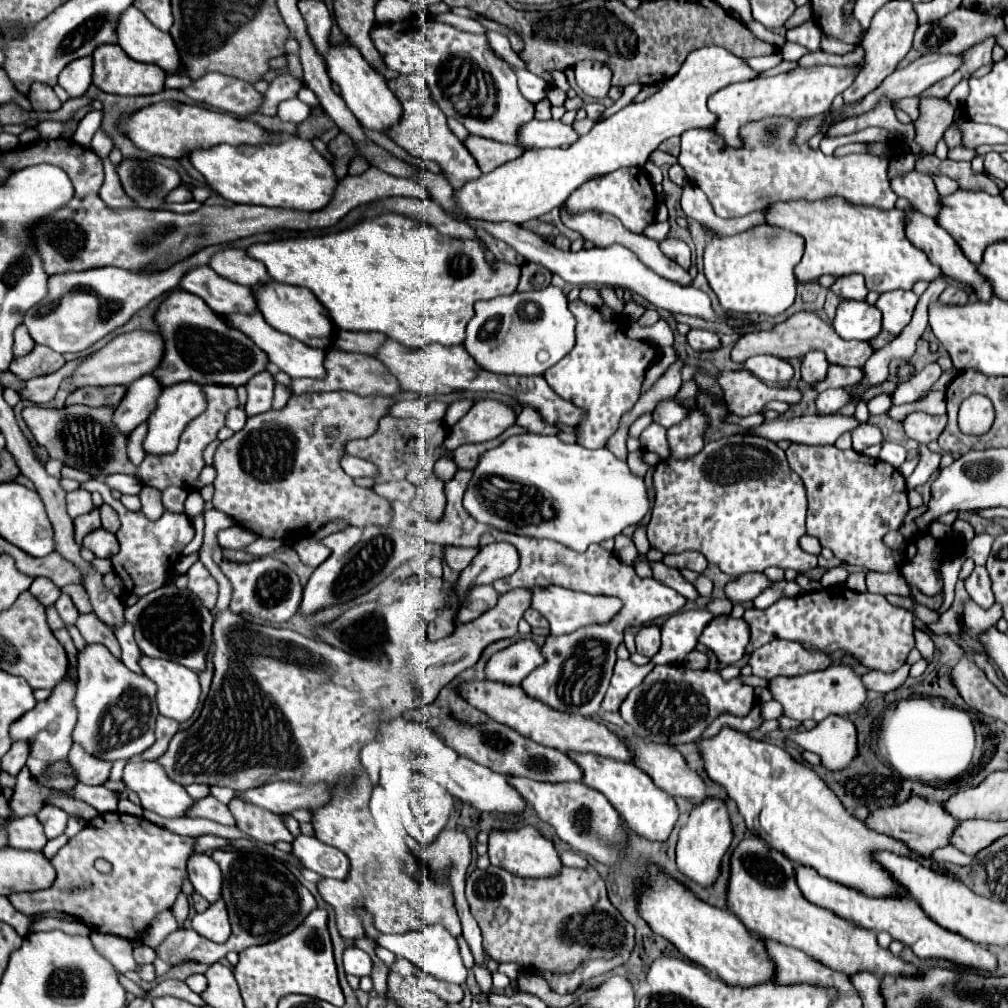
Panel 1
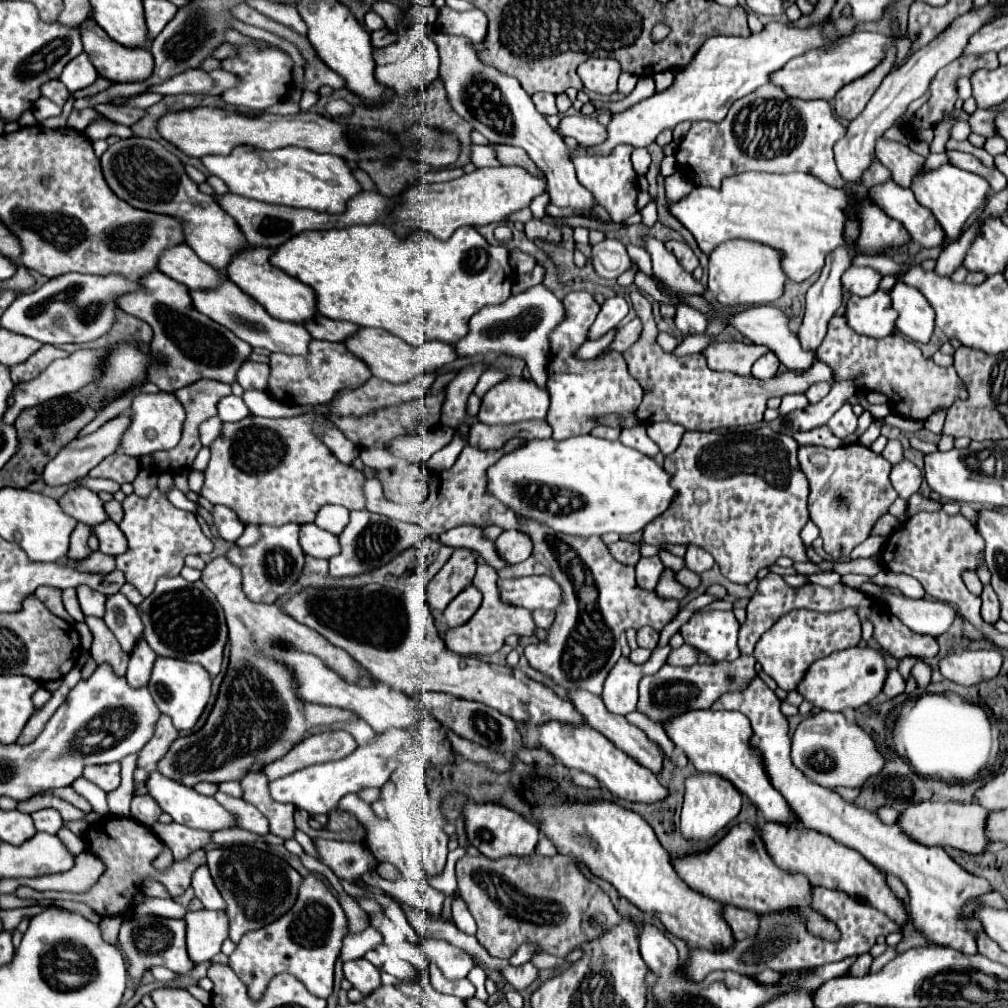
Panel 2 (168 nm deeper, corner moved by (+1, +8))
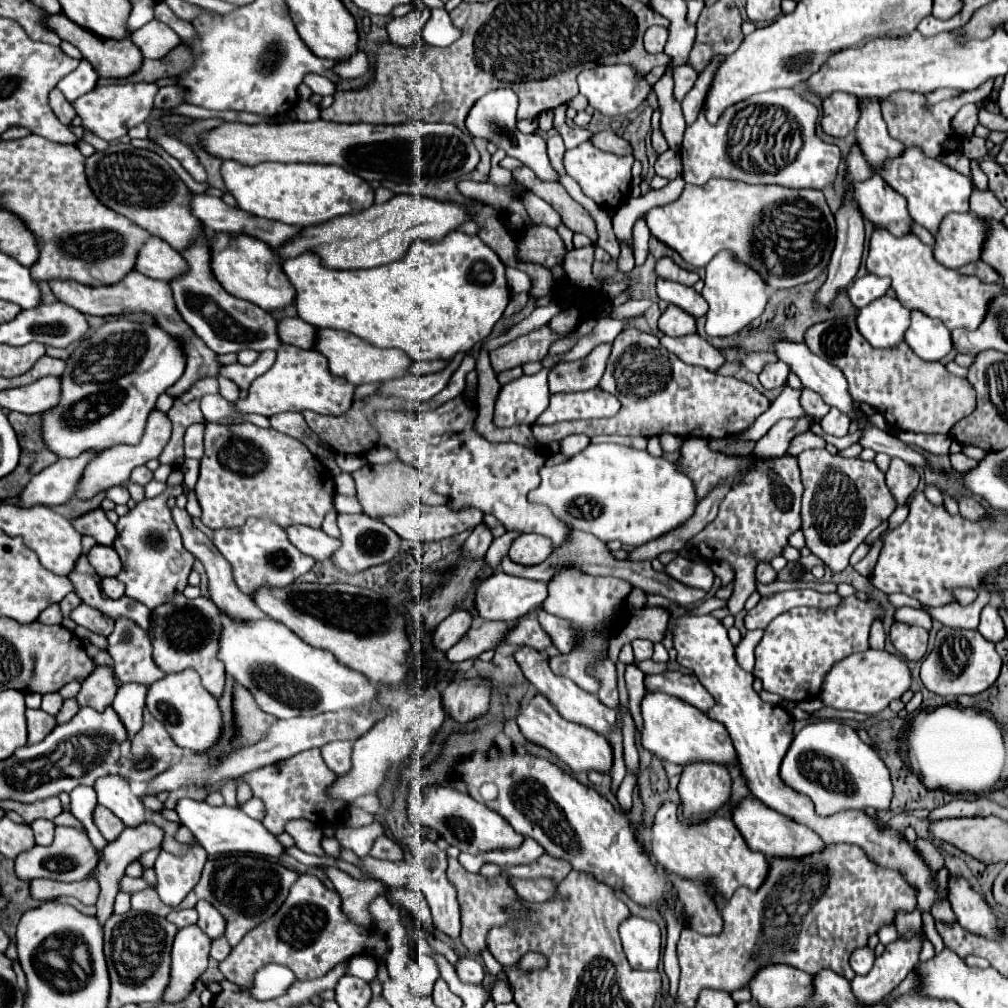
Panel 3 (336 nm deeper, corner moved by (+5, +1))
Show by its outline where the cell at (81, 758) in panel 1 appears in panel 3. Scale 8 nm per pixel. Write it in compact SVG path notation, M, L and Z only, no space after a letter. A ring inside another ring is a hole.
M119 775L99 777L93 789L97 791L99 803L113 811L127 827L135 827L147 819L147 811L139 797L131 793L127 779L121 779Z

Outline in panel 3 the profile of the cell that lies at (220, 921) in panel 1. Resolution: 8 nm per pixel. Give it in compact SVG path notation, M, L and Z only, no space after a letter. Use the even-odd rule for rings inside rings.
M197 925L179 929L171 951L171 983L163 995L163 1001L175 1003L189 995L195 981L207 969L211 943L211 937L203 935Z

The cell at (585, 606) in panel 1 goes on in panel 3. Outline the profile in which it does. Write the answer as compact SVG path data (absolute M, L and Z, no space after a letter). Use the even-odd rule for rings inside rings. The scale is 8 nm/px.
M495 571L491 577L487 577L479 589L477 589L477 611L483 619L491 621L519 621L521 617L533 613L543 605L547 599L547 585L543 581L529 581L521 577L511 577L503 571Z

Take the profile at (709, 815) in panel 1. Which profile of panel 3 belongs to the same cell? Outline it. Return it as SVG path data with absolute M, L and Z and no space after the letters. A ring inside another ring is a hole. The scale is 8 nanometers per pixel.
M691 763L683 767L677 791L685 819L713 815L731 799L729 769L713 763Z

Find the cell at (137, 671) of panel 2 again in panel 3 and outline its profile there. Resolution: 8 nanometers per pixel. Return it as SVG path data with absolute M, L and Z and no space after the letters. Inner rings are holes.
M123 683L113 699L113 709L123 719L129 735L133 737L143 725L143 709L145 709L147 687L141 683Z

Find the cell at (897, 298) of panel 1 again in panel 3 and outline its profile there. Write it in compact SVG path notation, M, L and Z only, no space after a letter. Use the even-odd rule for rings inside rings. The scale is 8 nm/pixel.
M911 311L905 343L925 361L939 361L953 349L951 333L943 327L943 323L939 323L939 319L927 317L921 311Z

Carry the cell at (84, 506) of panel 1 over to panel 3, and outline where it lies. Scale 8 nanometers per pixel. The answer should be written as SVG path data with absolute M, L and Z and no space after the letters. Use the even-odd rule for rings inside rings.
M93 509L87 511L75 519L71 519L71 525L81 533L81 535L89 535L93 537L97 543L101 545L111 545L117 531L115 525L105 517L103 509Z

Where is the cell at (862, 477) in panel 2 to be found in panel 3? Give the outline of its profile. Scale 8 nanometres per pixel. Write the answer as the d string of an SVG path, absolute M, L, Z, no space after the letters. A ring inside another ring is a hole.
M827 449L803 451L797 459L801 483L805 487L801 531L813 555L817 555L831 571L839 573L849 565L849 557L857 545L895 511L897 503L887 491L885 473L879 471L875 461L845 459L841 455L831 455Z

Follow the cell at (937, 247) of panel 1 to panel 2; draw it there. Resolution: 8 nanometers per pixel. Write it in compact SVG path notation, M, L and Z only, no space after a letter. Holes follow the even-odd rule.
M889 180L887 184L877 184L871 188L869 196L875 200L875 204L879 204L879 208L883 208L887 216L903 224L913 242L921 244L923 248L935 248L943 244L945 232L937 224L935 216L915 200L911 188L903 188Z

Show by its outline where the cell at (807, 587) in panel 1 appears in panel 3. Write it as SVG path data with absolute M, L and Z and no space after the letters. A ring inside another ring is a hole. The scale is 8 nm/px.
M759 563L757 565L757 581L763 583L763 585L769 585L777 579L777 573L775 569L769 565L769 563Z

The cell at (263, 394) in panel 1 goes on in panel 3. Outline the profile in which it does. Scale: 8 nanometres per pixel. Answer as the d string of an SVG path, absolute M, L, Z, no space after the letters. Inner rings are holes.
M265 351L265 353L261 353L259 359L257 359L253 365L249 365L249 367L245 367L245 365L241 365L241 363L221 367L221 375L227 377L227 379L231 379L241 391L245 391L245 389L249 389L249 385L251 385L257 377L261 377L267 369L271 369L273 363L275 363L275 351Z

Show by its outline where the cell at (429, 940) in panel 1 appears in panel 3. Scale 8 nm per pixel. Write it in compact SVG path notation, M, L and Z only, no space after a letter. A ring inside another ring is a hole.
M461 957L455 965L455 971L463 983L481 983L483 981L483 965L471 957Z

